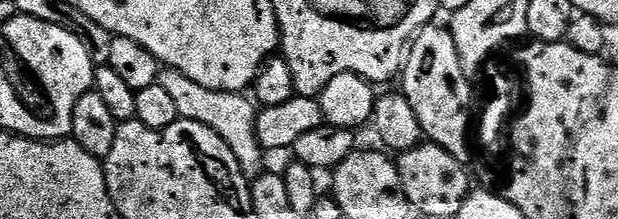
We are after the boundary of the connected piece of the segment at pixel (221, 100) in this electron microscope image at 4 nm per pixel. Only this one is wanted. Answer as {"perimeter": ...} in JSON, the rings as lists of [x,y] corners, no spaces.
{"perimeter":[[[171,68],[160,70],[159,84],[176,102],[180,118],[203,123],[207,127],[213,128],[221,136],[232,149],[233,155],[237,157],[238,167],[241,168],[243,175],[249,181],[258,180],[264,174],[263,158],[265,158],[265,152],[255,131],[257,109],[256,106],[253,107],[254,102],[248,96],[236,92],[208,91],[204,86],[193,82],[191,78],[185,77],[180,71]]]}

